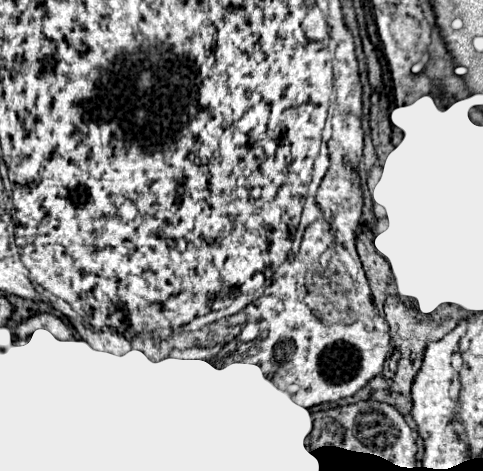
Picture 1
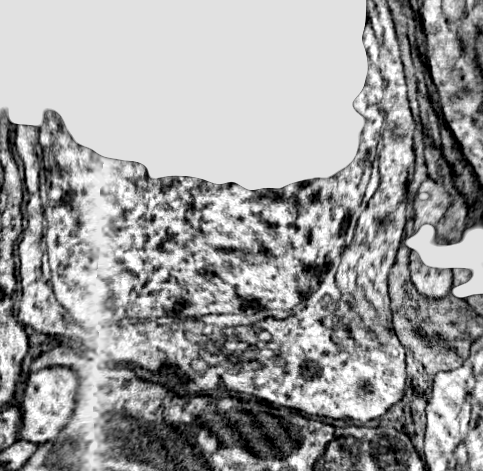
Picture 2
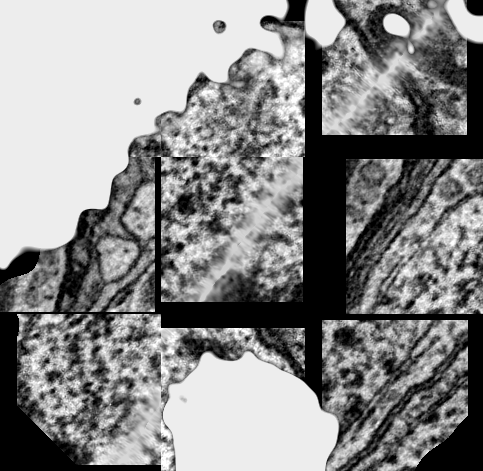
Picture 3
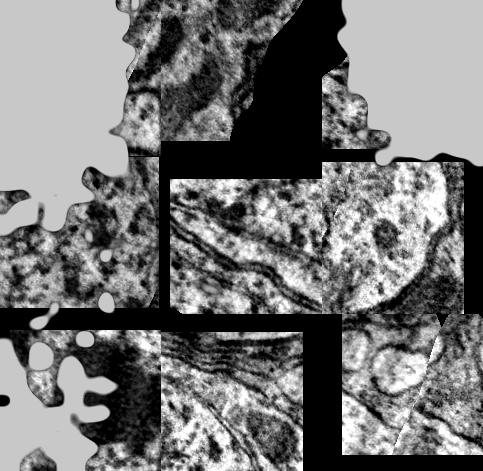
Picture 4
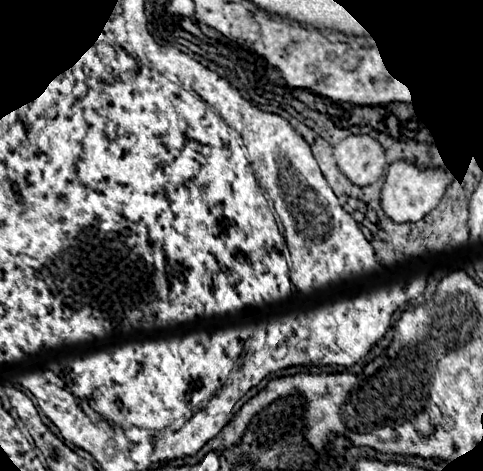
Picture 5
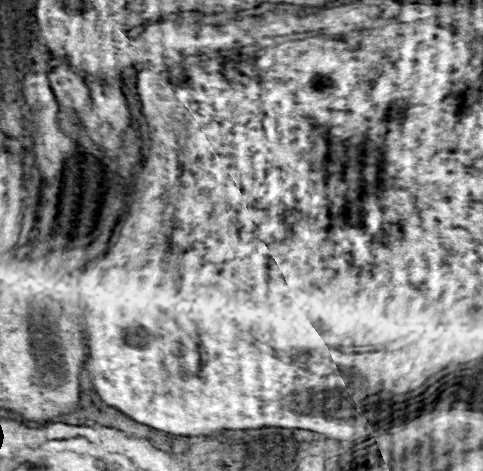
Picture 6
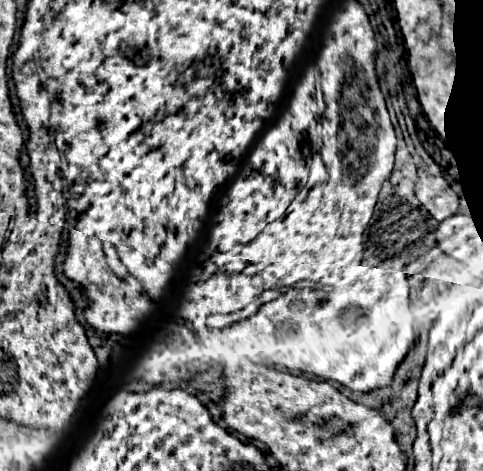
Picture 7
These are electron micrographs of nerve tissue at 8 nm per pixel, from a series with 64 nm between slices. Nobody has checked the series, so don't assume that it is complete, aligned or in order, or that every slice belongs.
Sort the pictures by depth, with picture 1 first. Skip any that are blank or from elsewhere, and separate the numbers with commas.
1, 2, 3, 4, 5, 6, 7

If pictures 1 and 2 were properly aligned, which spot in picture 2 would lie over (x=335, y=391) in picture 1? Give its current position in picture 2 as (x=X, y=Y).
(x=359, y=414)

